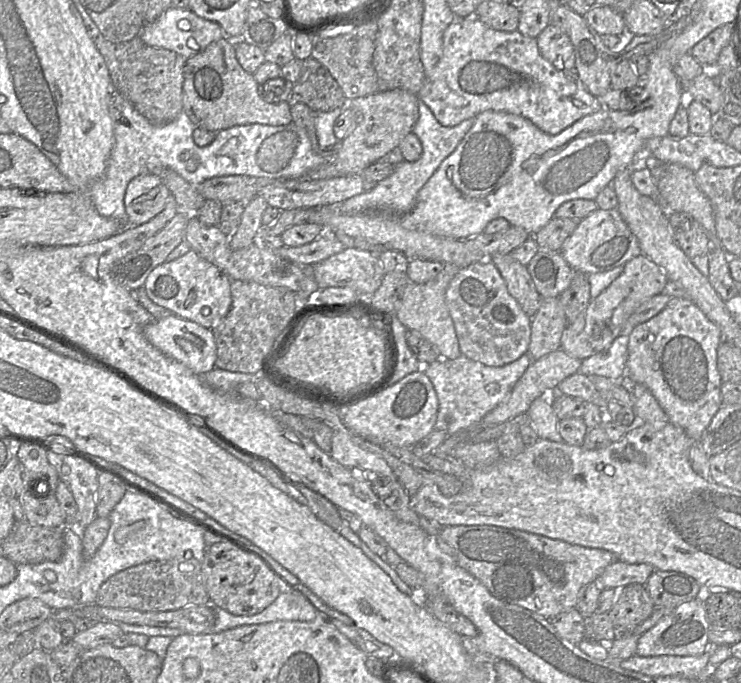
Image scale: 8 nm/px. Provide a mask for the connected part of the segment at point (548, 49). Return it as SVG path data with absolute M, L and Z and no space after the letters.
M549 24L537 37L541 56L558 70L575 68L574 48L568 35L560 27Z

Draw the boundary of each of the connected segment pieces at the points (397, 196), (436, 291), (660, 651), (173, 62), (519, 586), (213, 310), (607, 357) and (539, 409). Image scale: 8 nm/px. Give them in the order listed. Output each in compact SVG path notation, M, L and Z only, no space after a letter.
M419 99L419 117L412 130L422 145L422 154L419 159L413 162L404 160L398 163L392 174L378 182L372 189L340 203L339 211L343 214L386 212L393 215L405 215L409 213L415 207L419 191L433 176L444 159L456 149L473 123L474 119L471 118L456 126L443 126L430 108Z
M445 264L444 270L436 278L424 284L409 282L399 300L396 315L408 329L420 333L433 344L443 359L454 360L462 354L456 336L453 320L446 304L446 290L460 269L456 265Z
M700 598L684 602L664 616L655 626L642 634L637 641L636 655L642 657L674 655L699 656L709 644L710 625Z
M99 35L95 44L105 59L115 89L149 122L155 125L165 124L173 121L183 111L186 58L168 49L149 46L140 37L114 43Z
M447 526L443 527L437 536L454 550L455 560L457 564L462 569L471 574L473 577L475 577L477 580L479 580L487 588L487 590L492 596L504 603L520 606L524 609L535 612L544 617L545 619L551 619L552 617L562 612L575 609L578 594L581 589L589 583L592 583L607 566L616 561L616 557L614 556L614 554L604 549L587 548L579 545L570 544L561 540L550 539L541 535L536 535L521 530L507 529L497 526Z
M194 250L171 262L157 266L144 286L149 298L177 316L213 329L225 318L231 307L232 280L217 266L199 256Z
M628 336L616 337L607 351L582 360L579 373L585 376L598 375L619 381L626 374Z
M541 397L536 398L530 405L526 414L529 425L536 432L539 439L546 439L558 443L564 442L558 431L559 419L552 406Z

